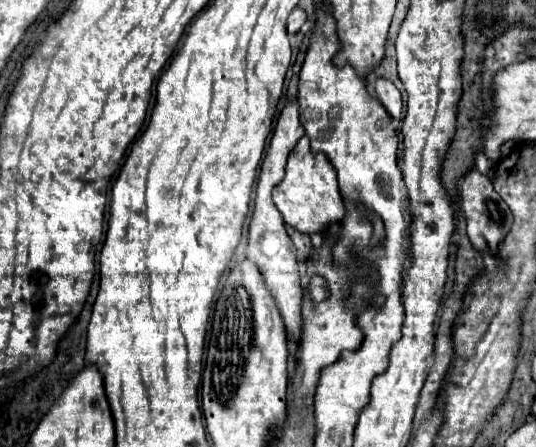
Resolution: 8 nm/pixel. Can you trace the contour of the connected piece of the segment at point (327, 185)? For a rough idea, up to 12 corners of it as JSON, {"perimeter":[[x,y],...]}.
{"perimeter":[[307,136],[273,202],[285,224],[323,232],[343,218],[337,172]]}

